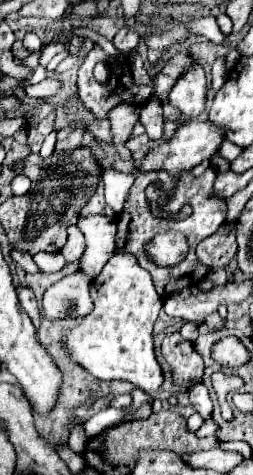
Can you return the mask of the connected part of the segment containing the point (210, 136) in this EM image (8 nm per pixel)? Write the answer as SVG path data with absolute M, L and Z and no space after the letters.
M196 119L196 121L188 123L188 125L180 125L178 131L174 133L174 137L168 143L164 143L164 145L156 147L154 151L150 151L146 155L146 159L144 159L144 163L140 165L140 171L166 169L168 173L176 175L182 169L192 169L194 165L198 165L204 159L212 159L218 153L222 141L224 141L224 129L212 125L210 121L198 121Z

